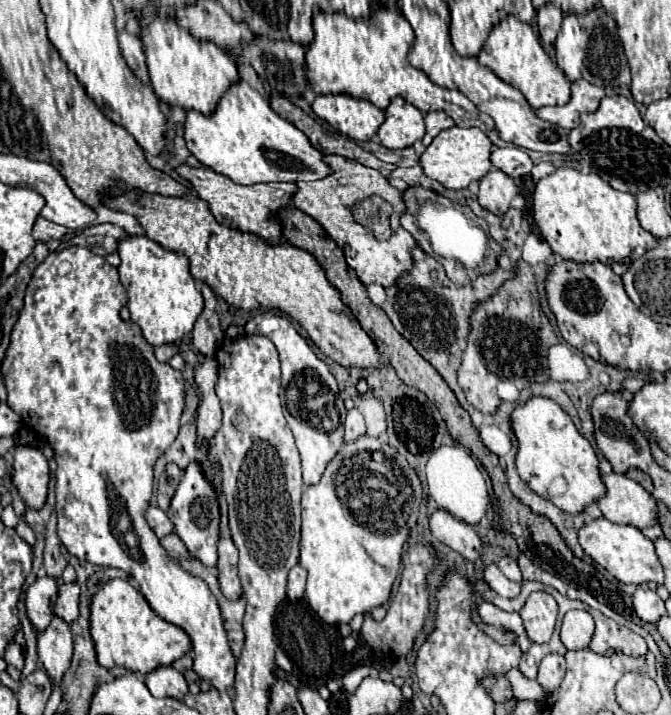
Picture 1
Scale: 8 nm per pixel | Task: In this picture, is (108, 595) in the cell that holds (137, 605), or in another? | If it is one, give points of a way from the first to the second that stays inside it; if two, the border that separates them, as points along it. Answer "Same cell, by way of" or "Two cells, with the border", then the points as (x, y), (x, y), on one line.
Same cell, by way of (123, 591)

